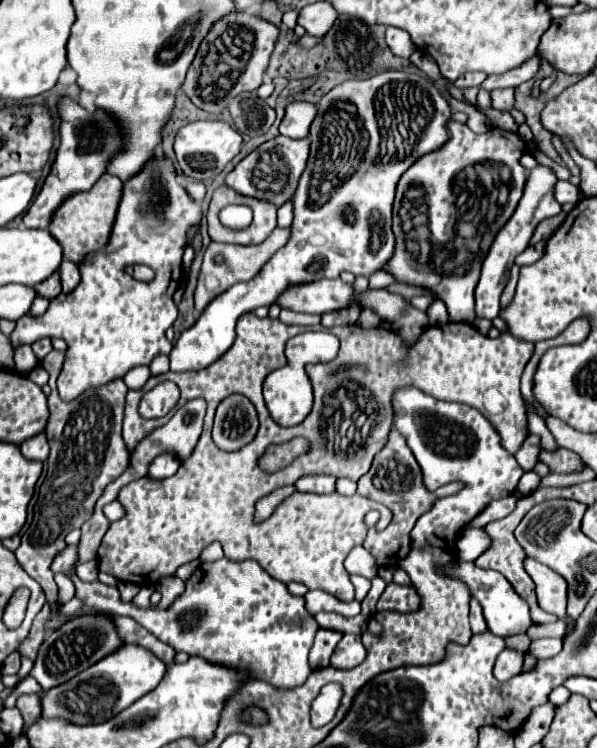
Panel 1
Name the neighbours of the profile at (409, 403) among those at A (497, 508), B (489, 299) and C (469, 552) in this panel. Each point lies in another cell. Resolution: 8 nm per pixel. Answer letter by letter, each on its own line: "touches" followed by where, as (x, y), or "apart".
A: touches (486, 506)
B: apart
C: touches (457, 539)

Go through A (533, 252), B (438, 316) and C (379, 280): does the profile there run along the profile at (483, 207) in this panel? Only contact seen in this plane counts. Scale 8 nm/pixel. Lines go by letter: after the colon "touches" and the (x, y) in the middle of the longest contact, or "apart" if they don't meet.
A: apart
B: touches (444, 306)
C: touches (389, 273)

